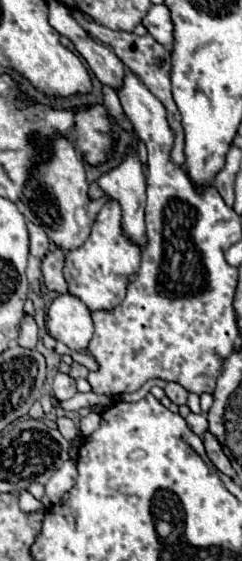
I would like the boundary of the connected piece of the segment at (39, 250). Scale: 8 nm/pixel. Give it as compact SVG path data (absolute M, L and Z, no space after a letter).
M27 223L27 227L29 227L29 239L31 239L31 255L41 259L49 249L49 239L41 227L33 223Z

